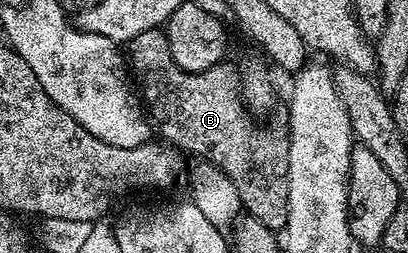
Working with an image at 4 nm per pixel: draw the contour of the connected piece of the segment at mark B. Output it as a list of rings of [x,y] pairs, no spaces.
[[[153,27],[130,40],[128,67],[140,88],[140,95],[148,108],[149,118],[156,124],[157,134],[159,131],[163,135],[159,136],[179,152],[191,151],[192,154],[199,155],[196,156],[199,160],[211,163],[224,172],[242,195],[245,214],[256,217],[268,230],[275,233],[281,232],[288,221],[288,189],[290,188],[288,131],[285,126],[262,127],[259,131],[254,128],[253,121],[246,116],[247,108],[240,94],[240,75],[234,72],[230,61],[220,62],[212,69],[201,71],[198,75],[188,73],[180,65],[176,65],[176,61],[172,59],[165,30]]]

